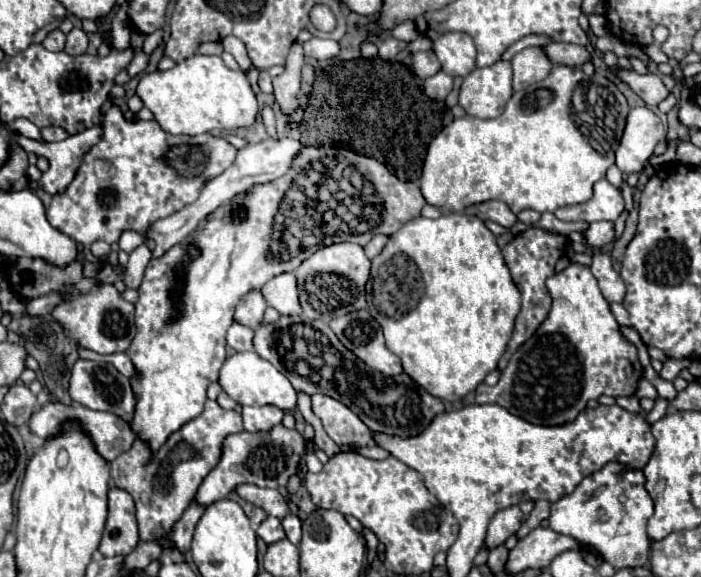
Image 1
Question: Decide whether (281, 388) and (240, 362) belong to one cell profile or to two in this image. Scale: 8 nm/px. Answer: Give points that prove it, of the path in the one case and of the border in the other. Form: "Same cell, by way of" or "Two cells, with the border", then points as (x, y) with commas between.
Same cell, by way of (271, 383)

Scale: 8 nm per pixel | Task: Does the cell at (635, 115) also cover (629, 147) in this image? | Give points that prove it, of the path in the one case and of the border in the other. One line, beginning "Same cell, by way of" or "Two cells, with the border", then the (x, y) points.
Same cell, by way of (634, 131)

